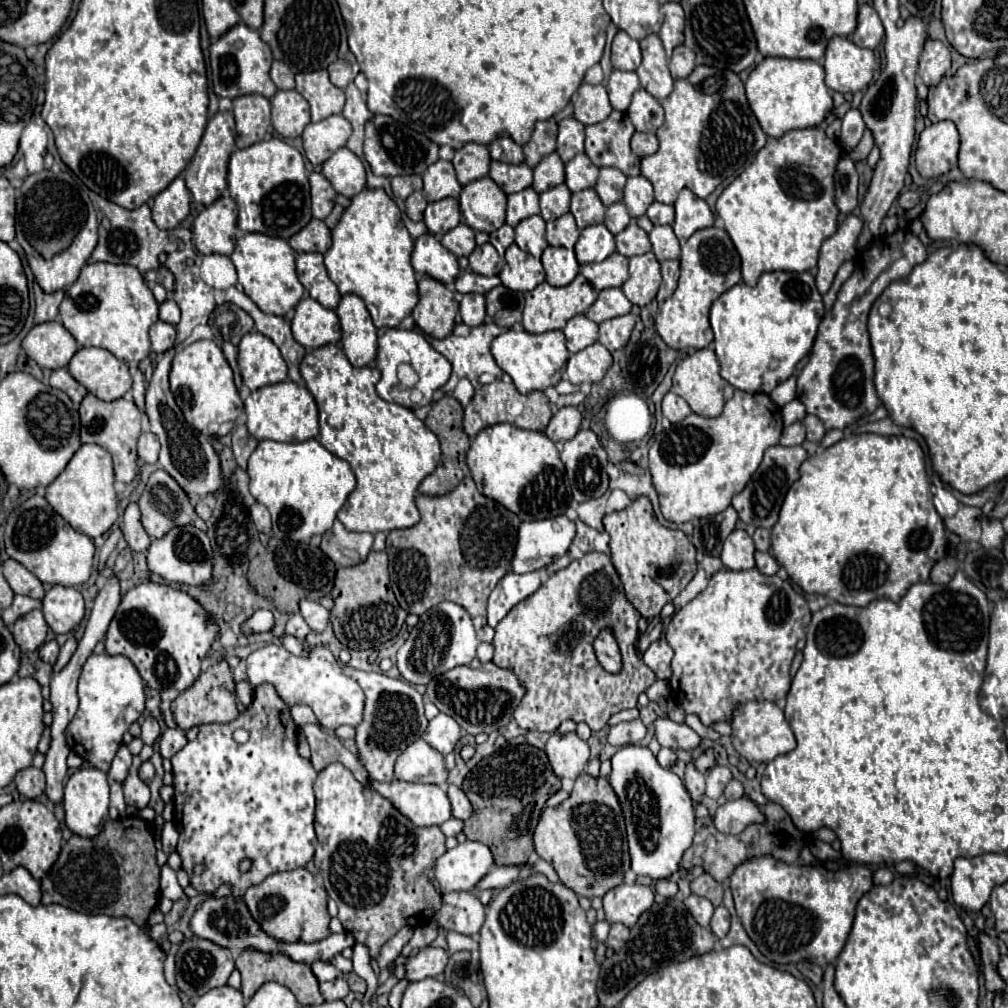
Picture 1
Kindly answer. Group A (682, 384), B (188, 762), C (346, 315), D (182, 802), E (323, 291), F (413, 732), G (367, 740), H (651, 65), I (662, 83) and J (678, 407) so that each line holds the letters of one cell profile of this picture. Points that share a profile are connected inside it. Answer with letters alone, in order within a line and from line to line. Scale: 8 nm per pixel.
A
B D
C
E
F G
H I
J

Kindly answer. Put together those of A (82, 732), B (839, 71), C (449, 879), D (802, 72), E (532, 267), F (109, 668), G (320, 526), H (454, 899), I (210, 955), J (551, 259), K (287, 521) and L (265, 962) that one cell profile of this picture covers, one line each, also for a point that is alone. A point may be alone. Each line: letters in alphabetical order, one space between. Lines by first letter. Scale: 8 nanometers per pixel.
A F
B
C
D
E
G K
H
I
J
L

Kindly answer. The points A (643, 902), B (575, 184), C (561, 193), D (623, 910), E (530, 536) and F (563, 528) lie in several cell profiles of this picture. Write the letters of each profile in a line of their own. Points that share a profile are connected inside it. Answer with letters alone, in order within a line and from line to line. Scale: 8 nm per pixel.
A D
B
C
E F

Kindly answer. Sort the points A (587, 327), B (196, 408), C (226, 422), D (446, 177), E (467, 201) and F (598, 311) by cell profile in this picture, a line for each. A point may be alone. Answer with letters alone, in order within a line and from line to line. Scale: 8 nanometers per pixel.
A
B C
D
E
F

